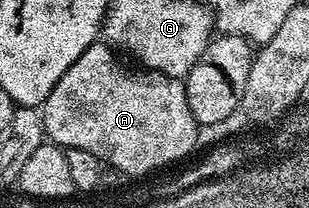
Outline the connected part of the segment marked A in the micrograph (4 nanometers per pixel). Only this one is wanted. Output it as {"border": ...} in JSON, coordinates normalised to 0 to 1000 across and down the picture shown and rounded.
{"border":[[[311,192],[288,231],[275,231],[275,250],[262,250],[262,269],[249,269],[236,327],[223,327],[223,346],[184,385],[172,442],[159,442],[139,486],[133,543],[142,649],[181,702],[275,712],[275,731],[301,731],[301,750],[324,760],[356,813],[362,798],[398,837],[476,846],[553,808],[563,779],[628,731],[650,630],[650,606],[615,534],[595,380],[534,365],[472,327],[421,337],[385,303],[382,274],[388,264],[330,192]]]}

